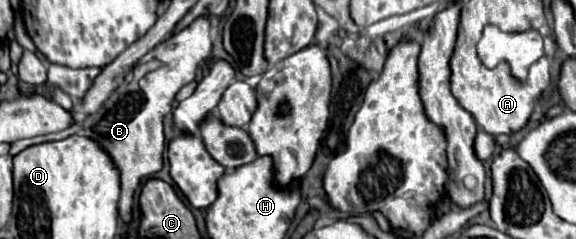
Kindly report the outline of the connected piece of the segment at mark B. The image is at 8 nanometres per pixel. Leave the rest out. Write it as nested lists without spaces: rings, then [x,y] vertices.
[[[210,16],[196,18],[190,26],[184,30],[172,34],[166,38],[158,48],[158,60],[162,60],[166,66],[156,68],[148,74],[144,74],[138,80],[138,88],[142,94],[134,94],[132,74],[126,76],[126,80],[114,90],[114,94],[102,104],[102,108],[88,118],[82,134],[96,140],[116,162],[120,170],[120,182],[122,182],[122,196],[120,196],[120,216],[122,222],[130,222],[132,218],[132,198],[134,192],[142,186],[142,182],[150,176],[154,176],[162,168],[162,150],[164,150],[164,130],[162,120],[172,110],[174,96],[182,86],[194,80],[198,66],[210,56],[212,52],[212,40],[210,40]]]

